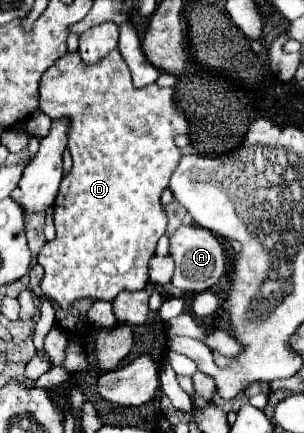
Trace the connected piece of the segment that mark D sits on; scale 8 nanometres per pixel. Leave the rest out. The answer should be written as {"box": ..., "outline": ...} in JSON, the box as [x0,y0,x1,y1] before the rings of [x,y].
{"box":[37,49,189,307],"outline":[[[115,49],[93,67],[85,67],[79,53],[65,53],[43,73],[39,93],[39,109],[51,119],[57,117],[57,101],[63,101],[59,117],[71,119],[67,149],[73,157],[73,169],[63,177],[55,199],[57,237],[51,243],[45,243],[37,257],[45,269],[39,285],[41,293],[59,307],[71,307],[73,301],[81,297],[113,301],[121,291],[145,289],[149,283],[147,263],[155,255],[159,237],[167,229],[167,215],[161,209],[159,197],[169,185],[169,177],[181,157],[173,139],[175,135],[189,131],[187,119],[175,107],[175,89],[161,89],[157,85],[135,89],[131,73]]]}

